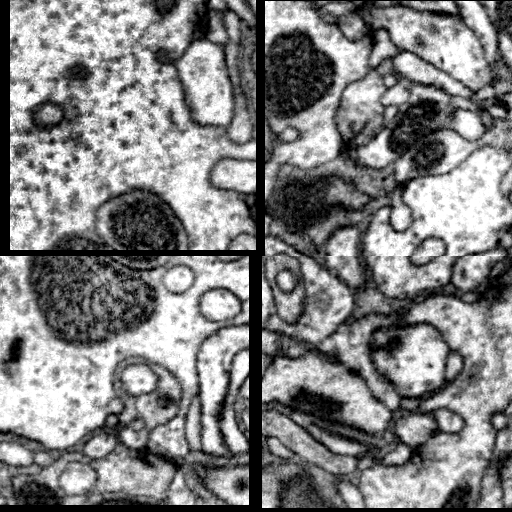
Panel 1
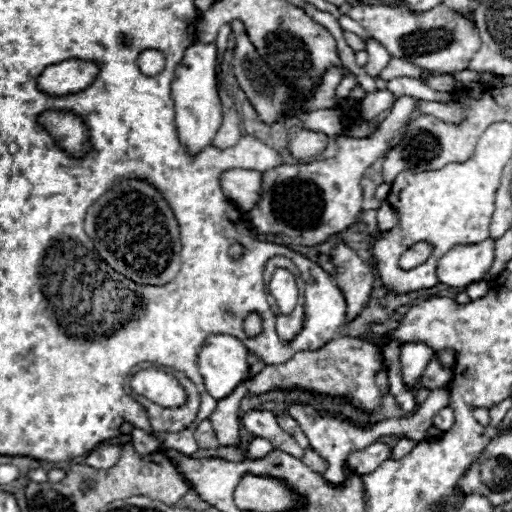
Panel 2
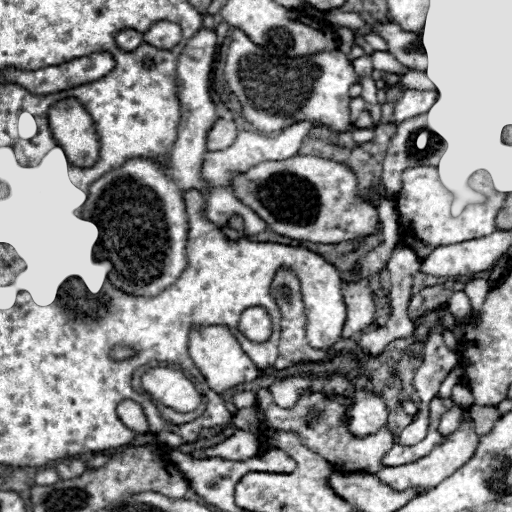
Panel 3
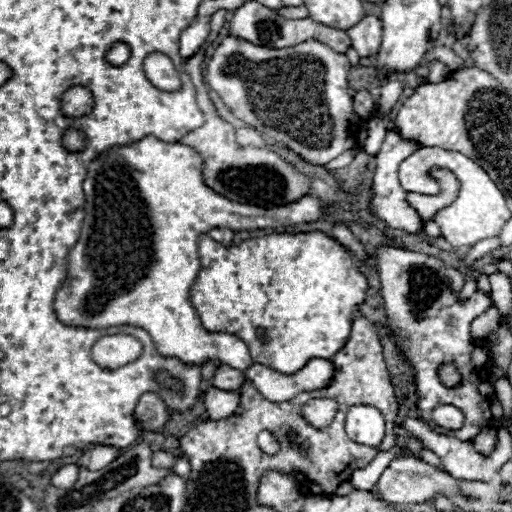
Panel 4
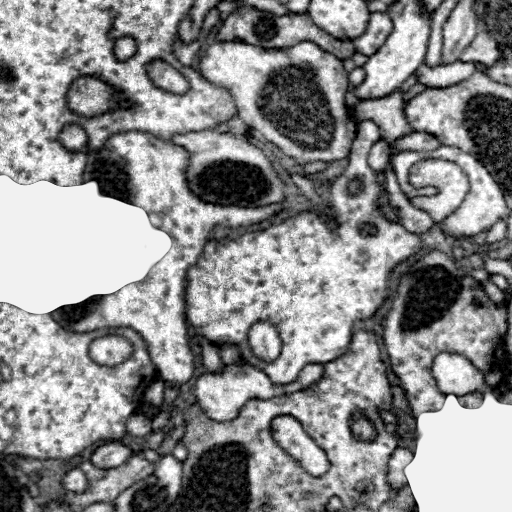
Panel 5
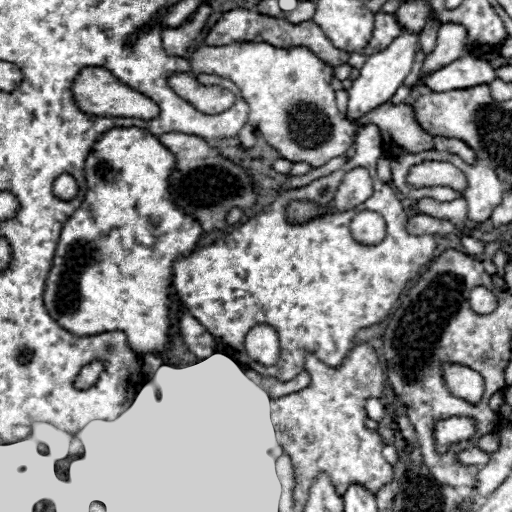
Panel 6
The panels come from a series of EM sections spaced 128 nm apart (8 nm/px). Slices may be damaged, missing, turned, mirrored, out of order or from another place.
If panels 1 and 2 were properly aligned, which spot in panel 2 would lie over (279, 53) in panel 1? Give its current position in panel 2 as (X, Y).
(271, 53)

